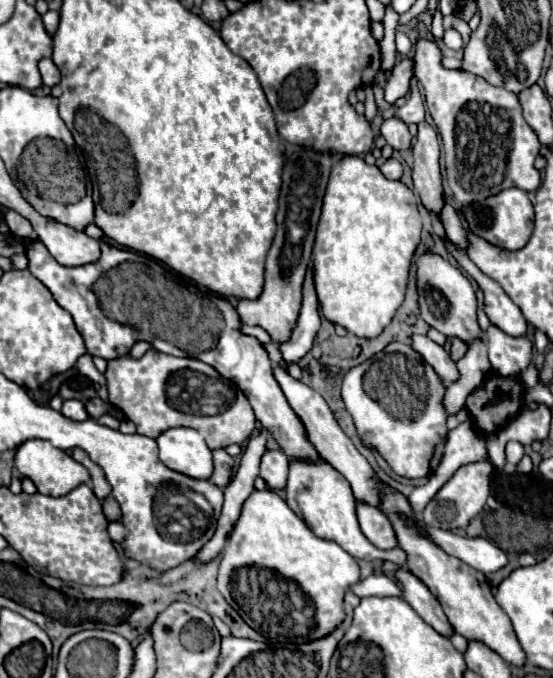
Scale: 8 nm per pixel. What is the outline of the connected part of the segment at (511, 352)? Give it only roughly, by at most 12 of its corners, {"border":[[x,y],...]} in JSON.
{"border":[[490,326],[488,358],[498,376],[522,376],[532,342]]}

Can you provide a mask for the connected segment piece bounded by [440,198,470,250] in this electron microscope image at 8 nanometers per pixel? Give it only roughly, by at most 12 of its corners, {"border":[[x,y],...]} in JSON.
{"border":[[448,198],[440,210],[440,222],[448,240],[466,250],[470,246],[462,222]]}

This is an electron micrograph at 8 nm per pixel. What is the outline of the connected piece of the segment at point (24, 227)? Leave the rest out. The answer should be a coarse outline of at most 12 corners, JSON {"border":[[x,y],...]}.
{"border":[[8,210],[6,222],[16,236],[32,236],[32,224]]}

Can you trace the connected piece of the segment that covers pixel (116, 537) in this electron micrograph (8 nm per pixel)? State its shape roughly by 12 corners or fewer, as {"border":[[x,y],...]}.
{"border":[[110,522],[108,532],[116,544],[128,536],[122,522]]}

